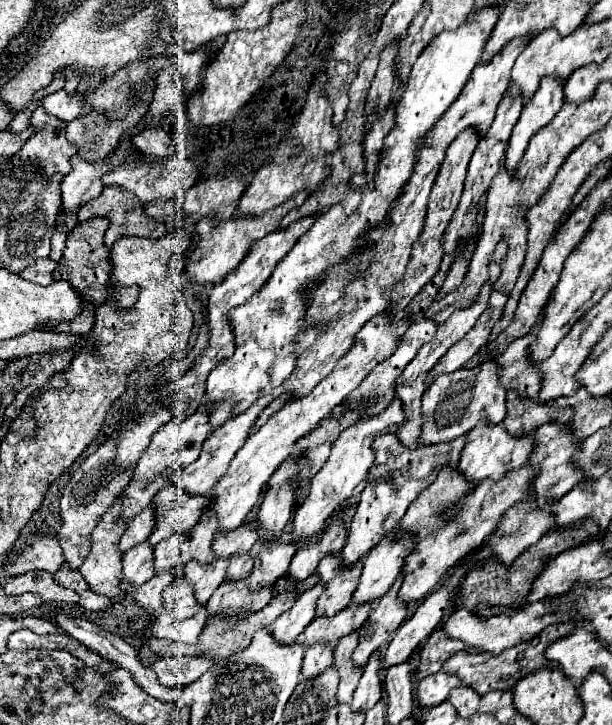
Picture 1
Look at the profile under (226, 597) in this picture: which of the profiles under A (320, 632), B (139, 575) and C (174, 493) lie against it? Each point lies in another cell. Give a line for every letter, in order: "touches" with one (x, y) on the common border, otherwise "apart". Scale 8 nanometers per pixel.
A: apart
B: apart
C: apart

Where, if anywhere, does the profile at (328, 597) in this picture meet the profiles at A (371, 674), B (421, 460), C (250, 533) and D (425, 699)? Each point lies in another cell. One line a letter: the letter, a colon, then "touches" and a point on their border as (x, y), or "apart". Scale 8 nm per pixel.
A: apart
B: touches (348, 565)
C: apart
D: apart

